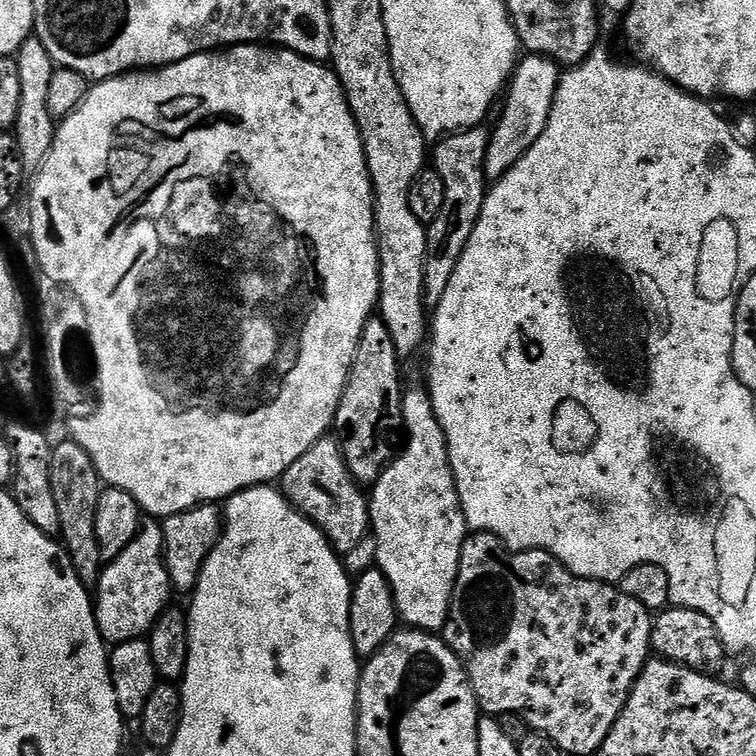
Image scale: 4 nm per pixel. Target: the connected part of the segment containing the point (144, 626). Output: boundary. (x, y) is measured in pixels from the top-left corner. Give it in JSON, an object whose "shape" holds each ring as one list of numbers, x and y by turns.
{"shape":[[148,518,141,523,134,542,130,542,130,546,126,546,118,558,103,565,94,588,94,607,100,632,109,645,147,637,156,619,169,607,168,595,173,595,174,589,163,554,163,527,155,519]]}

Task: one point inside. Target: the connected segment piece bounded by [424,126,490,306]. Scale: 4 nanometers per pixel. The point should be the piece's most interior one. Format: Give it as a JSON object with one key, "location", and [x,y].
{"location":[460,157]}

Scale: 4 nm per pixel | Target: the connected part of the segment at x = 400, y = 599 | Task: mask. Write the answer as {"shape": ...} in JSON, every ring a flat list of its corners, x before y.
{"shape":[[423,387,407,389,404,392,404,401,402,402,401,415,404,416,403,431,406,433,406,440,408,436,408,445,404,448,404,453,400,457,397,455,395,459,389,463,381,474,375,484,370,488,370,524,374,529,376,538,376,564,381,572,384,573,385,578,390,582,392,587,392,597,396,603,396,610,401,621,404,620,405,625,408,626,432,626,428,624,436,624,436,626,443,626,450,618,450,609,452,607,452,595,456,589,456,579,458,578,458,570,460,569,460,555,462,554,462,546,466,537,470,535,470,529,464,511,460,505,458,498,458,490,456,489,456,479,452,473,450,466,450,458,448,457,448,443,444,437,442,426,438,422,438,418,434,414,434,406,432,405,432,398,428,395]]}

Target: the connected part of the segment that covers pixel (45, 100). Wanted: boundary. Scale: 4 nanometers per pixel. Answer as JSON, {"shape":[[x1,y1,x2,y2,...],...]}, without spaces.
{"shape":[[30,38,16,53,18,62,18,78,22,78,21,105,18,106,18,116,14,127,16,145,20,148,20,157,25,169,39,170,44,159,50,154,50,146,56,137,57,121,50,114,50,78,55,74,57,65,50,58,50,50,42,46,42,42]]}

